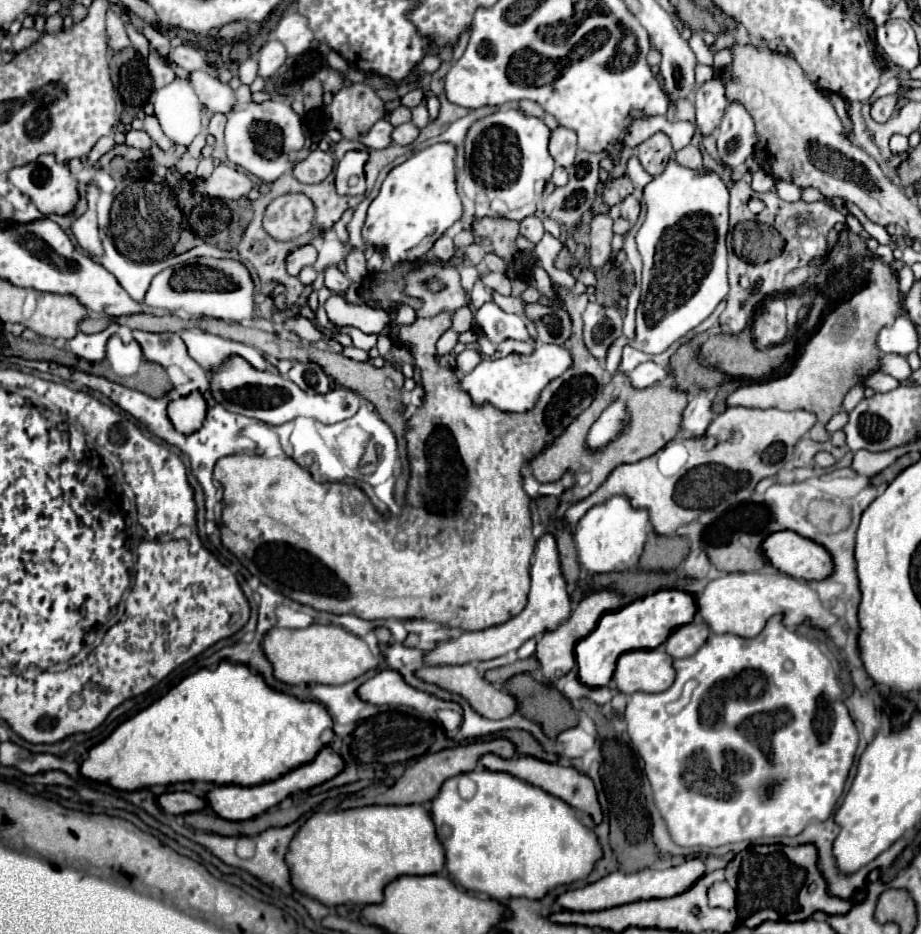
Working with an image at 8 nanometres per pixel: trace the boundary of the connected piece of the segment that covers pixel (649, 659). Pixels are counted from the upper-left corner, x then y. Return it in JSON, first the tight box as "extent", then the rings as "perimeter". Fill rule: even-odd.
{"extent":[613,648,675,692],"perimeter":[[[665,648],[653,650],[635,650],[621,654],[613,674],[619,692],[663,692],[675,680],[673,658]]]}

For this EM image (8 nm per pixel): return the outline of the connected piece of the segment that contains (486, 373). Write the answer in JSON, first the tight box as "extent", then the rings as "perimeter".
{"extent":[461,344,571,412],"perimeter":[[[541,344],[531,356],[509,354],[507,358],[483,360],[473,372],[461,380],[461,388],[471,394],[475,404],[491,402],[503,412],[527,412],[535,406],[539,392],[557,376],[561,376],[571,366],[571,354],[563,346]]]}

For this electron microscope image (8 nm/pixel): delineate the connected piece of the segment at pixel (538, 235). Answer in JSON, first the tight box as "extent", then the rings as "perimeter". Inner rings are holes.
{"extent":[521,216,545,244],"perimeter":[[[529,216],[529,218],[525,218],[525,220],[521,222],[521,234],[523,234],[527,240],[531,240],[533,244],[537,244],[537,242],[543,238],[543,234],[545,234],[541,218],[539,218],[539,216]]]}

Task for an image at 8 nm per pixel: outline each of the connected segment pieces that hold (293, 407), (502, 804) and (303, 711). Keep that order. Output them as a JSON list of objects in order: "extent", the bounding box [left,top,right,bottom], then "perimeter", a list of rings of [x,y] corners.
[{"extent":[211,356,363,424],"perimeter":[[[239,356],[229,358],[221,366],[221,370],[211,374],[211,392],[213,392],[213,398],[219,404],[223,404],[227,410],[263,420],[267,424],[283,424],[297,416],[311,416],[323,424],[335,424],[335,422],[351,418],[359,410],[361,400],[363,400],[355,392],[347,388],[339,388],[339,386],[323,396],[321,394],[307,396],[299,386],[285,380],[281,374],[255,370]]]},{"extent":[431,768,603,902],"perimeter":[[[475,768],[467,776],[477,784],[477,792],[473,798],[465,800],[459,796],[459,776],[455,776],[441,786],[439,794],[431,802],[431,816],[435,822],[436,833],[447,856],[447,872],[465,890],[483,892],[499,902],[505,902],[507,898],[541,900],[557,886],[585,880],[589,872],[595,868],[597,860],[603,858],[597,834],[585,828],[575,816],[573,806],[569,806],[561,798],[555,798],[545,790],[539,790],[537,786],[531,786],[505,772]]]},{"extent":[81,662,333,792],"perimeter":[[[221,662],[215,670],[203,668],[187,676],[155,704],[125,720],[105,742],[89,752],[89,758],[81,764],[81,774],[127,792],[175,782],[257,786],[287,774],[287,770],[295,770],[295,766],[303,766],[303,762],[311,762],[323,746],[331,744],[329,732],[333,742],[333,720],[321,702],[303,702],[291,694],[277,692],[263,682],[261,674],[247,670],[247,666]]]}]

